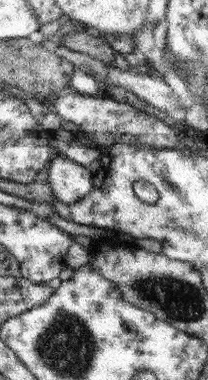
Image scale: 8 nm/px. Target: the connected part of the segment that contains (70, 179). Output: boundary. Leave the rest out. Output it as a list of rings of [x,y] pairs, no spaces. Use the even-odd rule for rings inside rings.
[[[58,155],[47,168],[55,197],[73,204],[84,199],[94,189],[90,169],[69,157]]]

